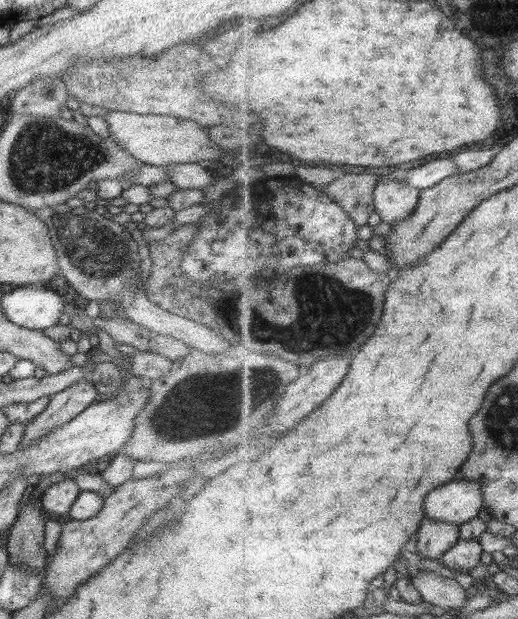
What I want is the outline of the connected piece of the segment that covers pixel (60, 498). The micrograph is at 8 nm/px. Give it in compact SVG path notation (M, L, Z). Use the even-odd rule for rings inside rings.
M66 477L63 481L53 483L45 489L41 504L46 512L65 515L79 493L80 489L73 481L73 477Z

